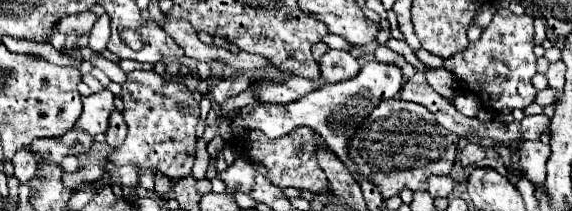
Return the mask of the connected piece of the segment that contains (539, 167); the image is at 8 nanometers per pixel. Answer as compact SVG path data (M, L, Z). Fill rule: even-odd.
M521 142L517 148L519 164L521 164L521 176L527 178L533 186L545 184L545 164L549 160L549 146L543 142Z

